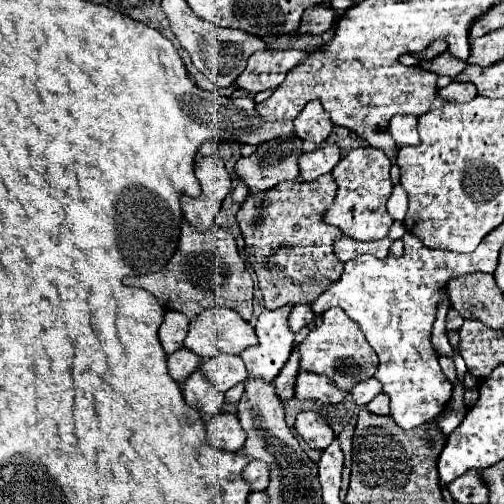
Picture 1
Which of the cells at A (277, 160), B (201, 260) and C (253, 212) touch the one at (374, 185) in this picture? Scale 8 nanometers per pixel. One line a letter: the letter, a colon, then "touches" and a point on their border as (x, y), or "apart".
A: apart
B: apart
C: touches (331, 207)

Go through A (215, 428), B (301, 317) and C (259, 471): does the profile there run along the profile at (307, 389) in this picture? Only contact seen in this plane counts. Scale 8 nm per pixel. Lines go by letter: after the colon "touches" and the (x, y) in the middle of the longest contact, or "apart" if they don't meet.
A: apart
B: apart
C: apart

